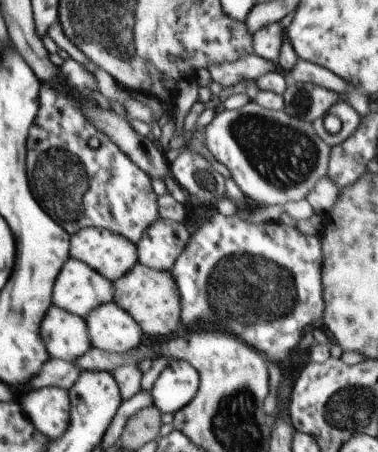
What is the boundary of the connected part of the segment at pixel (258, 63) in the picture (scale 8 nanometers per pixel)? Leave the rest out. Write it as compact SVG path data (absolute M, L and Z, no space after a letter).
M252 54L242 56L232 63L211 65L207 69L210 71L212 79L225 88L232 87L240 81L255 79L261 75L276 72L279 69L279 64Z

